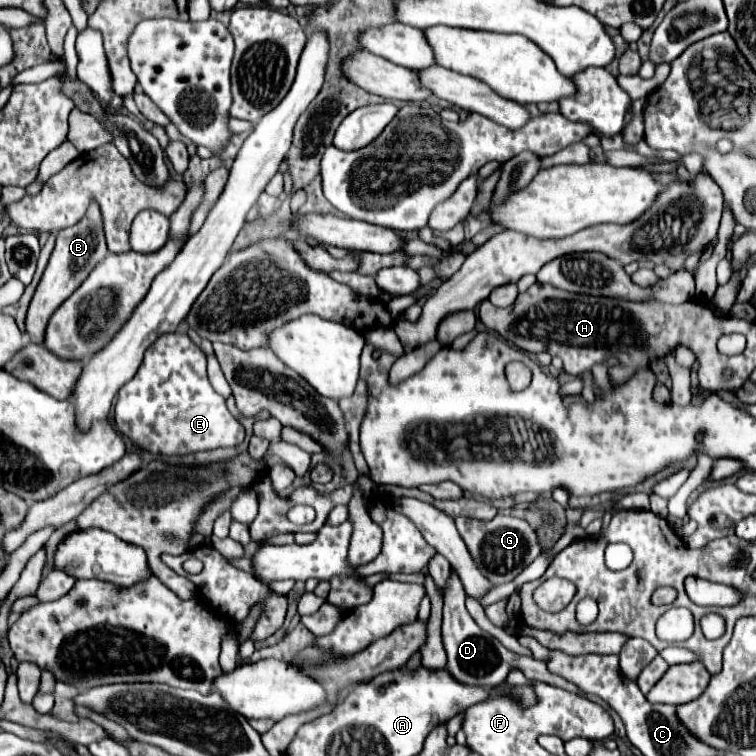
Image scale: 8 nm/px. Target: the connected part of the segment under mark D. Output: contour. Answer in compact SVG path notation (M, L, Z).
M453 573L447 585L447 593L445 593L445 605L443 605L443 625L441 625L441 637L443 637L443 647L447 653L447 667L449 673L453 675L453 679L457 679L463 685L471 685L471 687L483 687L483 689L491 689L497 687L505 681L505 677L509 675L511 669L519 669L525 673L525 677L529 679L537 679L537 681L545 681L553 687L561 687L567 689L571 693L579 693L579 687L569 683L567 679L563 679L561 675L555 675L547 669L547 665L543 661L537 661L533 657L525 657L525 655L517 655L509 649L505 649L493 635L489 635L487 631L483 631L475 619L469 615L467 607L465 607L465 591L463 585L459 581L459 577Z

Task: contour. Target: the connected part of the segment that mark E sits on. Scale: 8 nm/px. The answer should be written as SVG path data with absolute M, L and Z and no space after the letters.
M167 333L147 349L137 375L127 381L115 403L117 429L141 449L159 455L187 455L215 447L235 447L245 429L229 413L225 399L211 387L205 353L187 333Z

